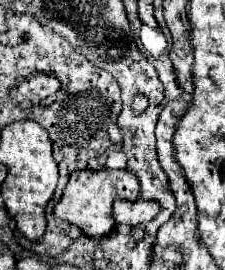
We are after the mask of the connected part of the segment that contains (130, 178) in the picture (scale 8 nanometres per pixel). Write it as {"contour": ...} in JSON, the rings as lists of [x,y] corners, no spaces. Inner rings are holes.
{"contour":[[[79,170],[71,172],[71,178],[63,190],[61,200],[55,204],[55,214],[61,220],[67,220],[83,230],[83,234],[99,238],[113,230],[113,202],[115,200],[131,200],[135,202],[139,198],[139,184],[137,176],[129,170]]]}

